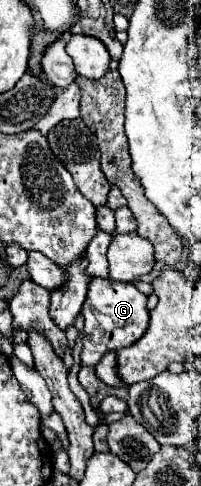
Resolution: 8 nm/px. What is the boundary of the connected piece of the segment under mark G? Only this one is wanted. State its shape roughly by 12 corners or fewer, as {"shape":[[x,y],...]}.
{"shape":[[92,279],[82,305],[82,365],[136,343],[146,295]]}

